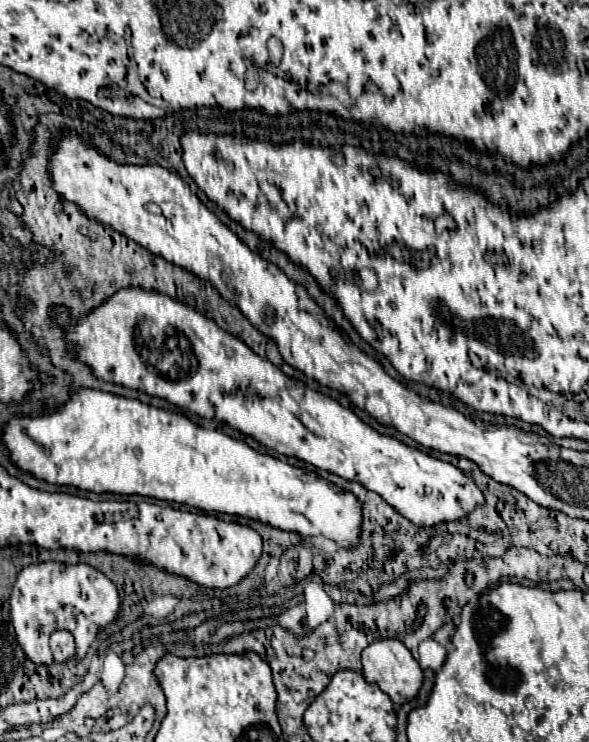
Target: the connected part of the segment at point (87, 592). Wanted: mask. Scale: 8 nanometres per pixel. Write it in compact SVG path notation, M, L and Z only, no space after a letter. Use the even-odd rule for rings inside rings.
M50 561L40 565L28 565L20 571L10 597L10 615L18 643L24 649L26 657L36 665L52 665L54 661L64 663L74 657L74 651L76 651L76 661L84 659L98 631L114 623L118 619L120 609L122 609L122 599L118 595L116 585L104 573L100 573L98 569L86 563L64 565Z

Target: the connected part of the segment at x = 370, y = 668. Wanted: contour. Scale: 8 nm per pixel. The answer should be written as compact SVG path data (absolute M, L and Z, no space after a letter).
M378 639L374 643L370 643L364 653L362 653L362 665L364 665L364 679L368 683L378 685L386 695L390 695L390 699L394 703L406 703L412 701L420 687L422 687L422 669L418 665L418 661L412 657L412 653L406 649L406 645L398 639Z

